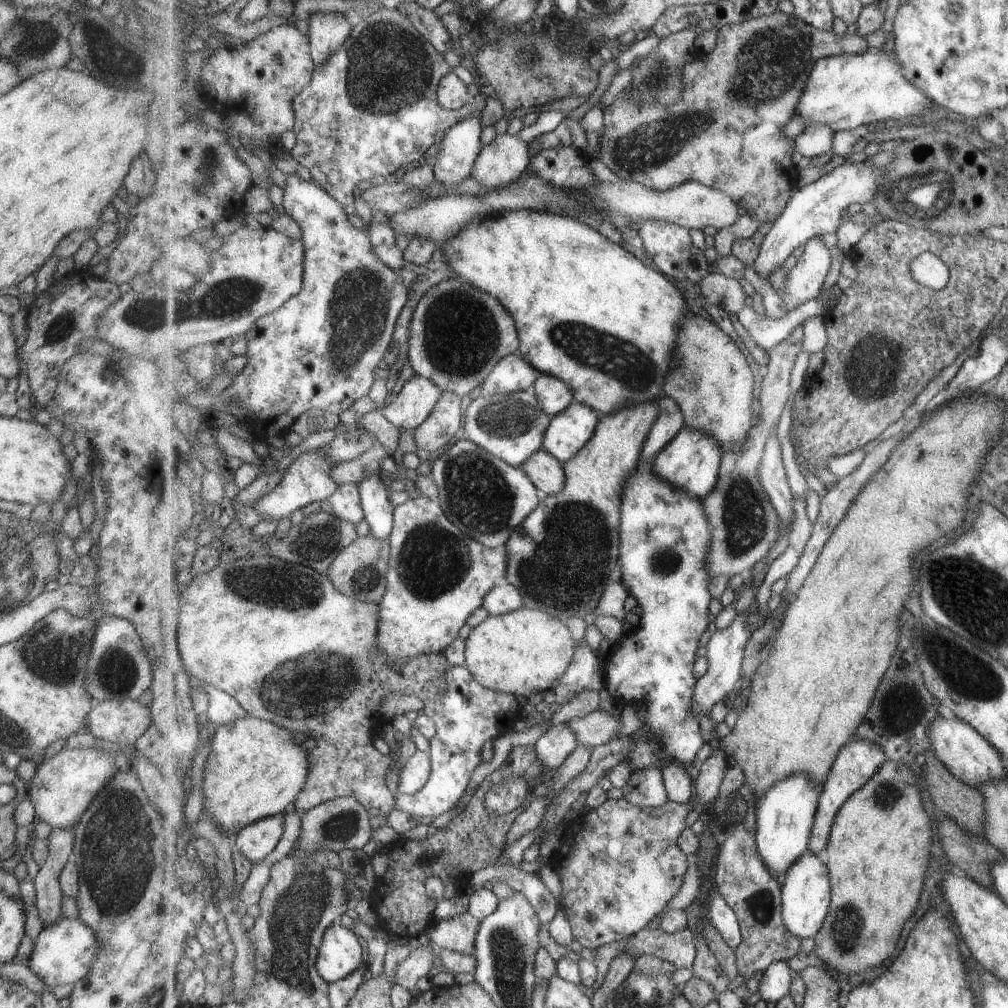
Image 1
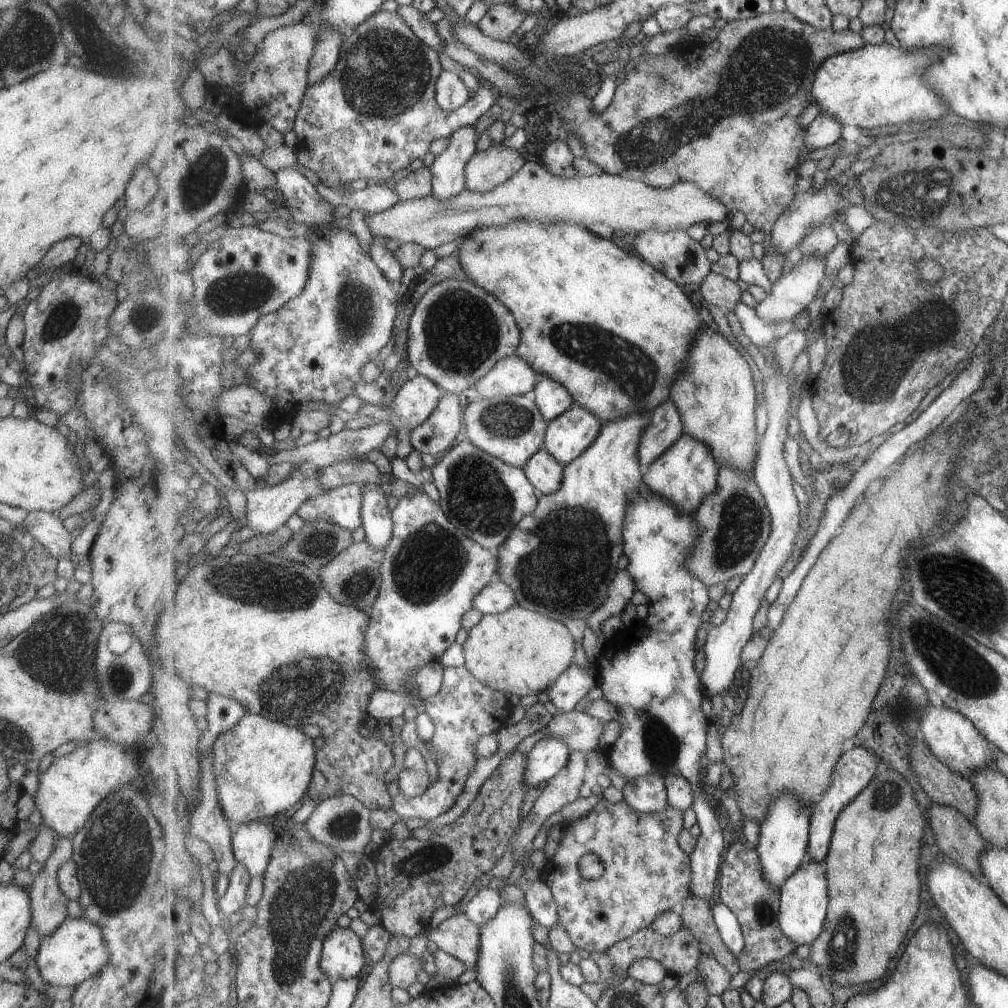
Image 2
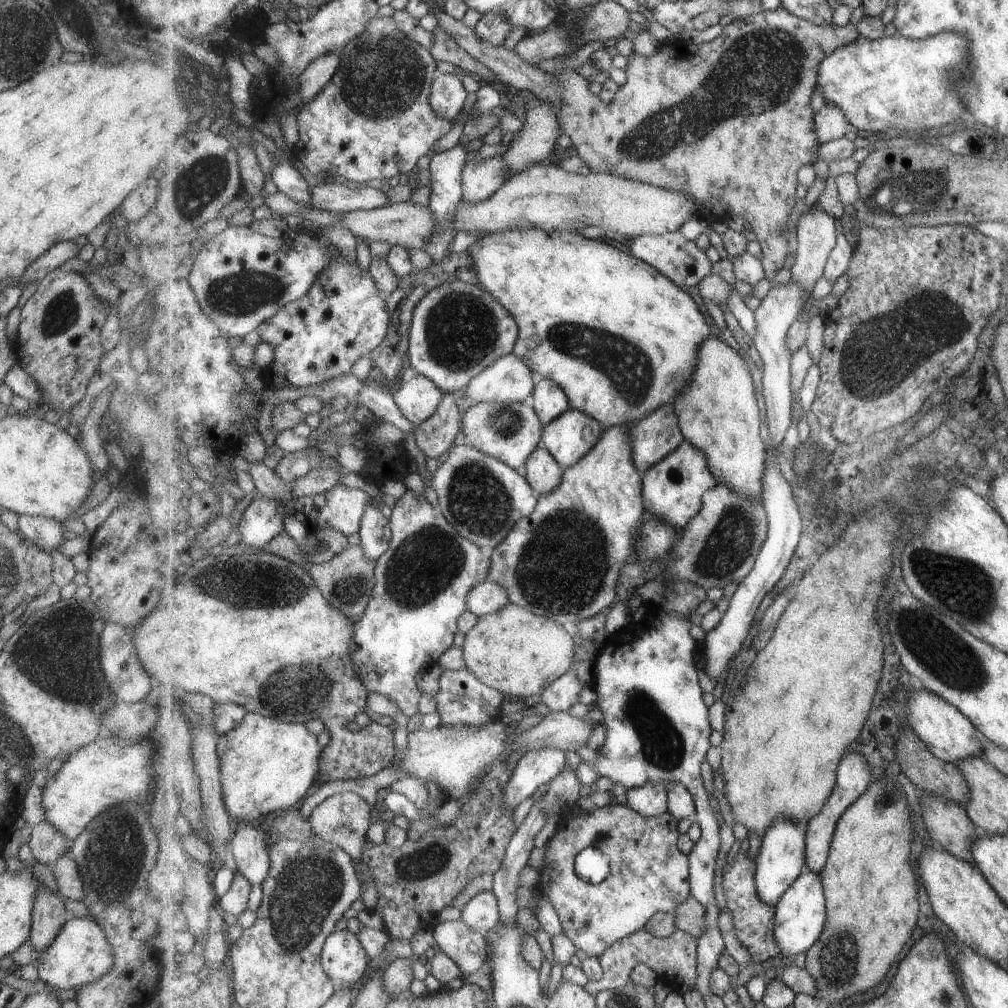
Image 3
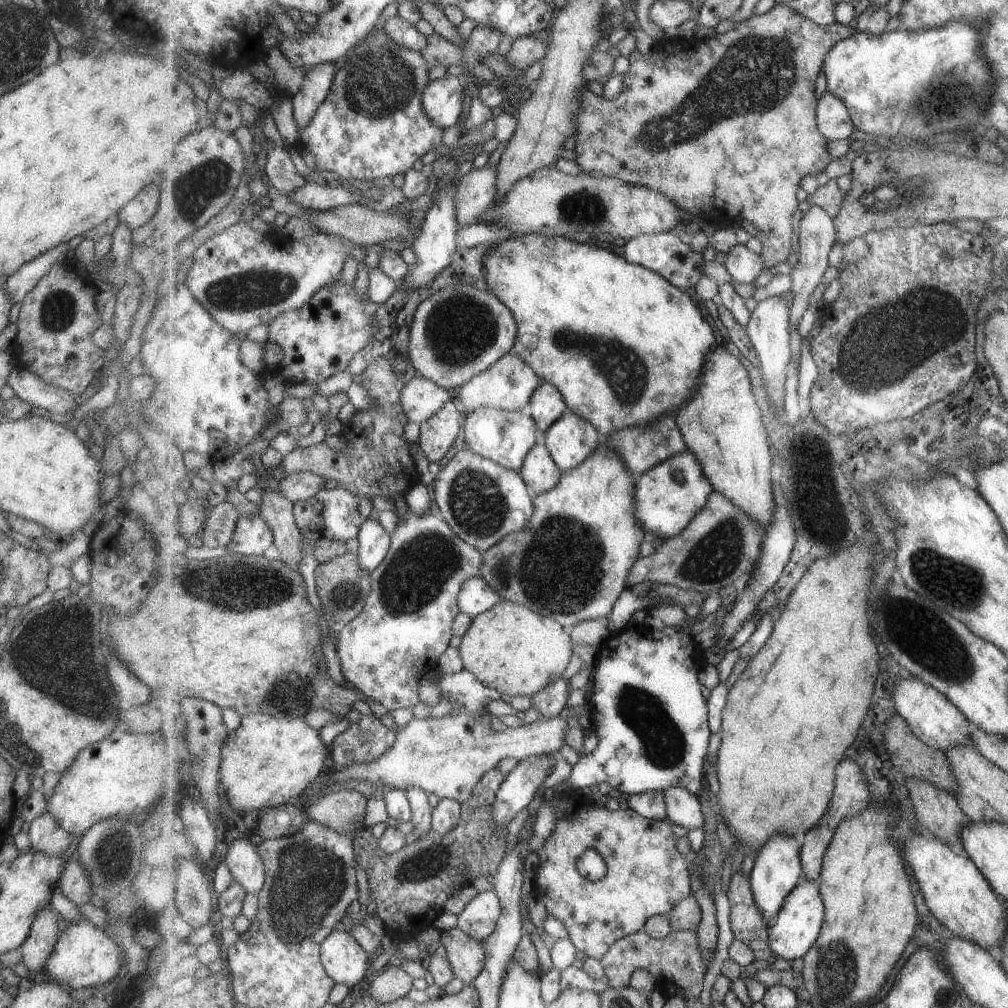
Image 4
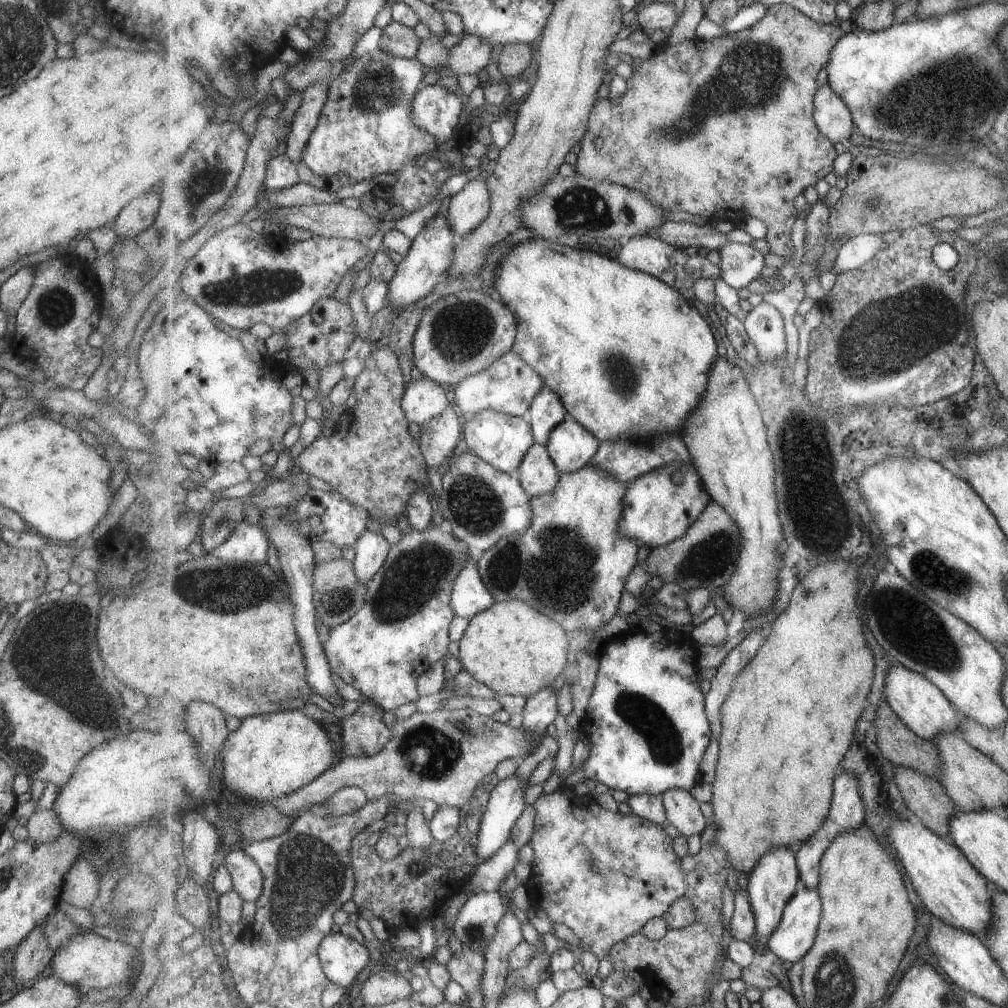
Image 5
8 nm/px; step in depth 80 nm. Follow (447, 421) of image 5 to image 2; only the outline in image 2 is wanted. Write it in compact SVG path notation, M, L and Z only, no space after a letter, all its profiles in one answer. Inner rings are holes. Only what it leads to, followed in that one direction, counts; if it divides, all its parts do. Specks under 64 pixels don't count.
M445 394L435 413L409 434L410 445L431 456L450 450L464 425L464 412L457 394Z

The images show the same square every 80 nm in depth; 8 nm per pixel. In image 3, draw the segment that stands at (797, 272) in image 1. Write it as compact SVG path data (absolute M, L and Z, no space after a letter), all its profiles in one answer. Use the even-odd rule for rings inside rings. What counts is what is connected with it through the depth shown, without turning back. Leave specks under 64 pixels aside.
M793 281L789 286L777 286L772 283L772 288L768 295L755 311L757 322L757 332L753 336L756 349L764 362L763 368L763 396L767 404L768 428L772 437L772 444L779 448L785 438L785 432L791 426L791 402L794 393L792 392L792 361L793 350L787 346L789 330L791 324L795 322L799 310L803 304L811 300L803 292L803 288L797 286ZM769 450L768 465L765 466L764 492L762 500L768 513L768 538L763 544L753 571L742 581L736 593L730 600L730 607L722 616L723 620L712 631L708 632L706 642L706 669L708 675L717 680L727 674L736 657L742 652L752 636L751 624L757 616L761 602L766 600L775 586L783 579L787 568L791 565L799 547L802 536L802 517L799 509L799 500L795 497L788 475L781 472L777 466L775 450Z

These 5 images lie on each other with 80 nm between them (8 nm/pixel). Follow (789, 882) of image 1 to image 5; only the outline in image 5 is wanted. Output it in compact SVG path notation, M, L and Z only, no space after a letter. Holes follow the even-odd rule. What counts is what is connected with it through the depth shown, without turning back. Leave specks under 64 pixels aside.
M804 885L797 889L797 892L792 896L792 900L785 906L784 916L781 917L776 932L772 934L771 941L768 942L768 948L786 966L799 962L813 948L820 929L822 910L823 905L818 889Z

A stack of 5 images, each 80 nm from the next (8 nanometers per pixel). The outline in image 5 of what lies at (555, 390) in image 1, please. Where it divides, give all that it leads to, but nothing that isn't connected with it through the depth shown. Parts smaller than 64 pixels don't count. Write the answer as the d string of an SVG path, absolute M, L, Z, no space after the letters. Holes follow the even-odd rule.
M547 384L532 402L525 417L530 421L536 442L546 445L551 432L569 414L559 395Z

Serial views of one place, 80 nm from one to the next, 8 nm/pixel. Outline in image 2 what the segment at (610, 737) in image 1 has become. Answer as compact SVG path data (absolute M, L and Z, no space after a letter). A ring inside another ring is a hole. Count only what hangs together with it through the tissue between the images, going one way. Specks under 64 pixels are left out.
M560 710L551 718L551 722L547 724L545 731L546 737L559 736L563 738L572 752L595 752L599 747L601 736L603 736L603 728L606 722L578 711L563 711Z

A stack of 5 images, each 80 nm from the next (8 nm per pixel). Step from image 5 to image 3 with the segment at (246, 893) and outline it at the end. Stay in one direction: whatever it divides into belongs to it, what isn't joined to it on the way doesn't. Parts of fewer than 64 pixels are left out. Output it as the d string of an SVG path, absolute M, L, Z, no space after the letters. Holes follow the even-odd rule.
M243 823L229 845L234 869L241 872L252 886L264 885L270 870L269 833L259 830L253 823Z

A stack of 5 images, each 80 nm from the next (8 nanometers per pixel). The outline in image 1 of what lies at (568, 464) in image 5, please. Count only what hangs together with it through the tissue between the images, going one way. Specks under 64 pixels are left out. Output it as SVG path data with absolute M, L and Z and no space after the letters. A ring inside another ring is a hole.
M576 401L553 417L545 436L544 450L565 464L572 460L596 434L603 415Z

